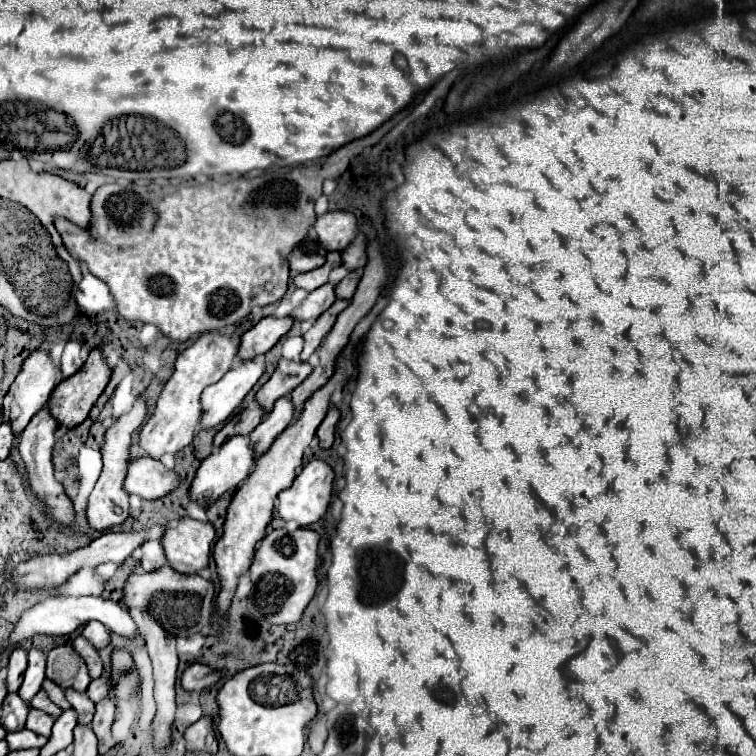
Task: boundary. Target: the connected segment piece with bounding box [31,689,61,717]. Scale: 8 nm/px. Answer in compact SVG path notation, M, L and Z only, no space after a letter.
M41 689L41 691L31 699L31 707L41 709L41 711L53 715L53 717L59 717L59 715L61 715L61 709L59 709L55 703L51 703L51 699L47 697L47 693L45 693L43 689Z

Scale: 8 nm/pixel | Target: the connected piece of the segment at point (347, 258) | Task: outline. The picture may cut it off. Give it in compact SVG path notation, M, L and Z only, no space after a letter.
M359 233L359 235L355 237L355 241L351 243L351 247L347 247L347 249L341 253L341 257L343 257L343 265L345 265L347 269L353 271L353 269L365 267L365 263L367 263L365 245L367 245L367 239L365 239L363 233Z

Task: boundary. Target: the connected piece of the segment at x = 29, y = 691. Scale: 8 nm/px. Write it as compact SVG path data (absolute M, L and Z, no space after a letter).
M31 647L29 649L29 667L25 671L23 685L19 689L19 695L23 701L29 703L29 699L41 689L43 679L45 679L45 663L47 663L47 655L41 649Z

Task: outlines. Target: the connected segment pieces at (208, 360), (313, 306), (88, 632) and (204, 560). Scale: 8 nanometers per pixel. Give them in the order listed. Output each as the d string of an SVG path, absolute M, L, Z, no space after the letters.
M211 331L211 333L203 333L191 347L187 347L177 355L175 373L163 387L153 415L139 431L139 445L153 459L159 459L165 453L177 453L193 441L203 417L201 393L205 387L217 383L231 369L239 345L241 345L239 339Z
M331 279L327 285L315 289L313 293L307 295L307 299L293 311L293 319L305 321L305 319L317 319L321 313L325 313L333 303L335 303L335 285L339 283L337 279Z
M91 621L91 623L87 623L85 627L83 627L83 633L81 633L85 639L89 639L97 649L103 649L103 647L107 647L109 645L109 641L111 641L111 633L109 633L109 629L103 625L103 623L99 623L99 621Z
M181 519L175 527L167 527L167 535L163 537L163 547L169 565L185 575L195 575L201 569L209 567L209 555L211 555L211 543L215 543L217 533L211 523L201 523L195 519Z

